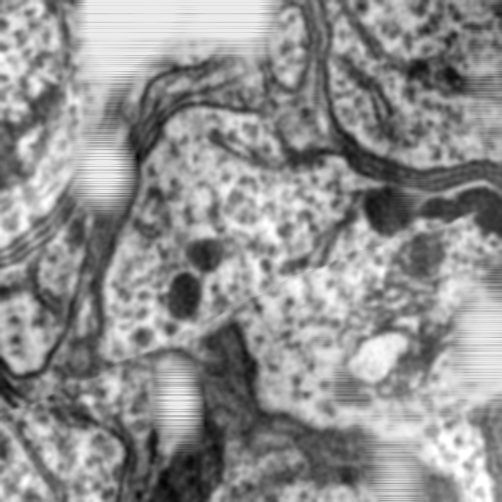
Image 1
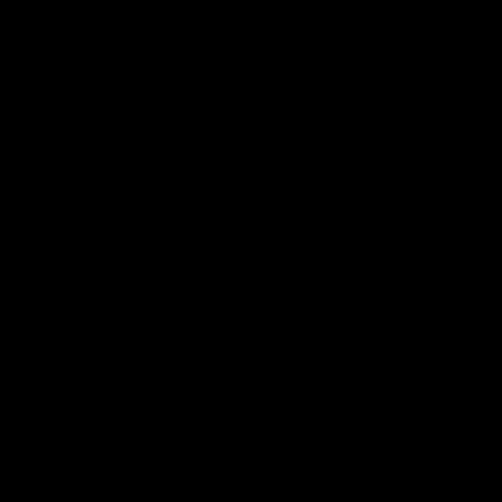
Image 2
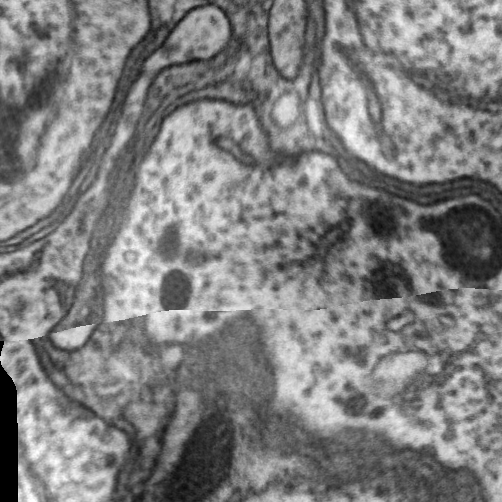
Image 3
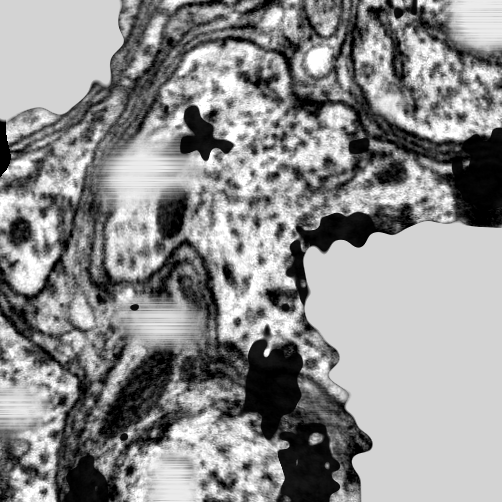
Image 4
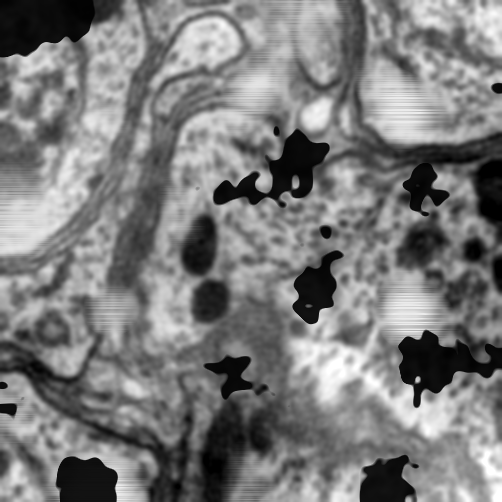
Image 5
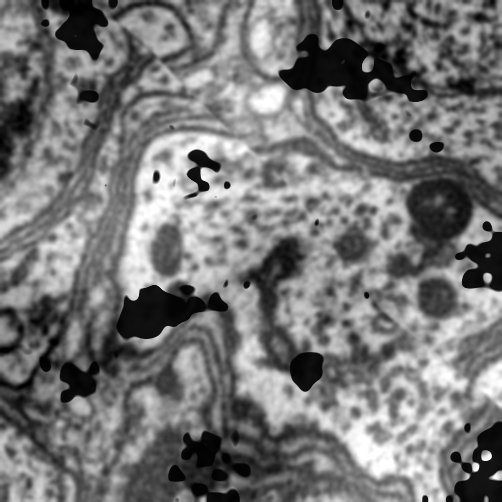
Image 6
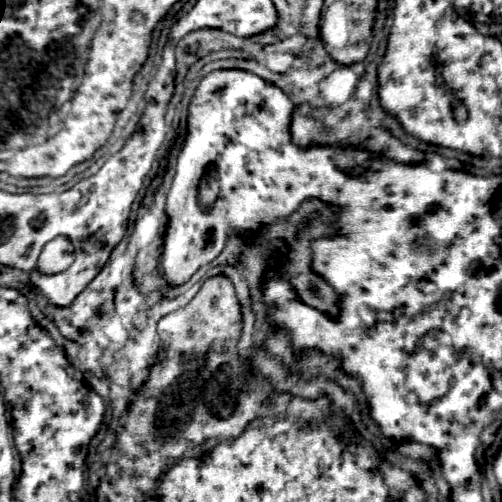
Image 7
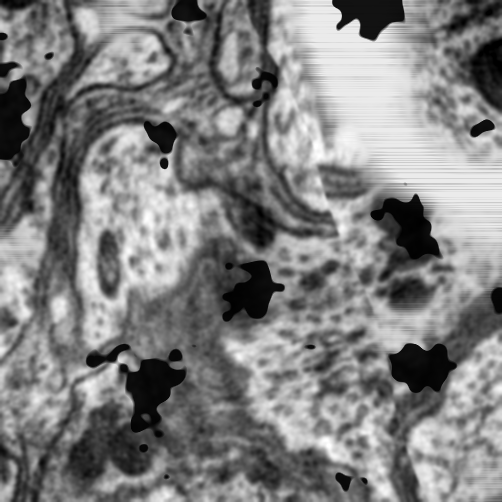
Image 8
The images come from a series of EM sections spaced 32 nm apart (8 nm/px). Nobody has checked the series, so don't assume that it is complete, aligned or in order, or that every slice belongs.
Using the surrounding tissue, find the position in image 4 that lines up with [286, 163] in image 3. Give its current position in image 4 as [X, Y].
[310, 107]

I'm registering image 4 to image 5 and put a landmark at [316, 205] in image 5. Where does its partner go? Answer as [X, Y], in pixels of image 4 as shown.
[299, 140]

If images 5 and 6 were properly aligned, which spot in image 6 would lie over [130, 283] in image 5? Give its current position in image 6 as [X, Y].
[98, 280]

